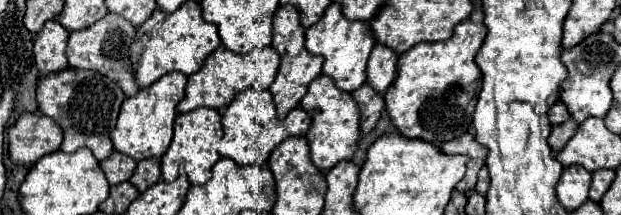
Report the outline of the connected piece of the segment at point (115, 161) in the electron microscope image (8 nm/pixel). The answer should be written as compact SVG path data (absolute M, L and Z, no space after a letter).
M114 151L108 159L100 161L102 171L106 173L106 179L110 185L118 185L122 181L128 181L136 169L136 161L132 157L124 157L124 153Z

